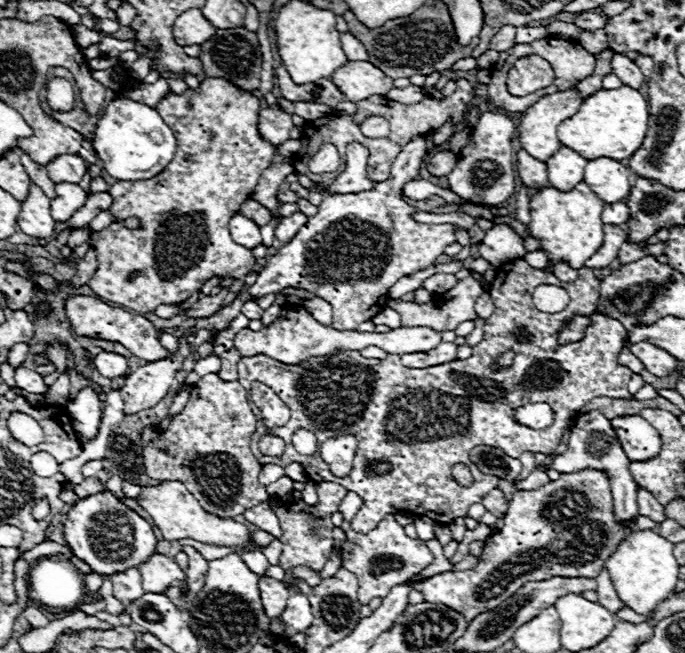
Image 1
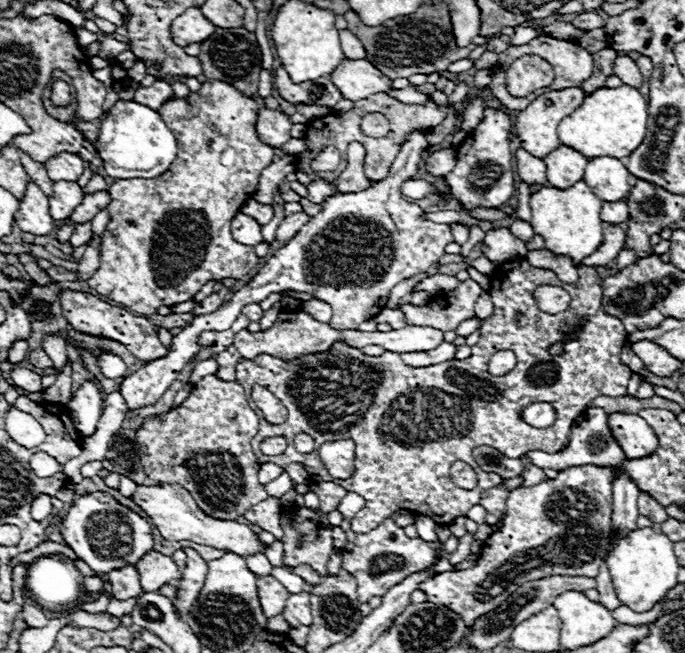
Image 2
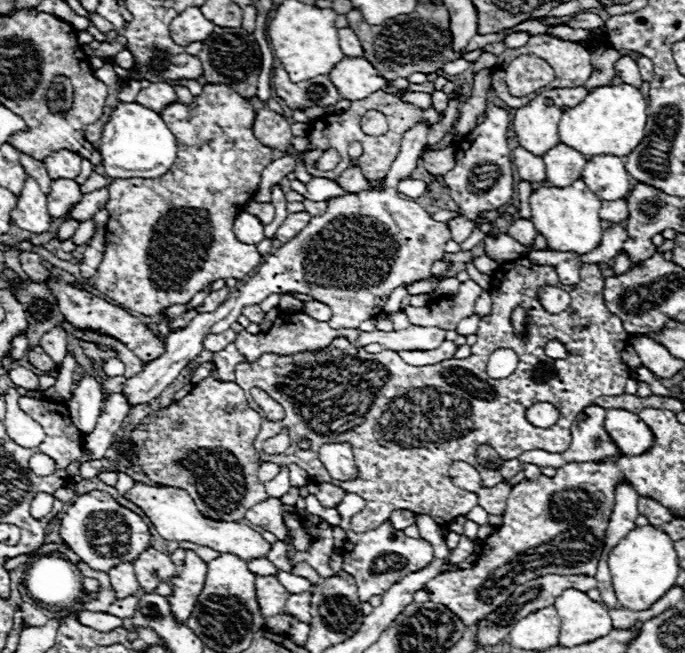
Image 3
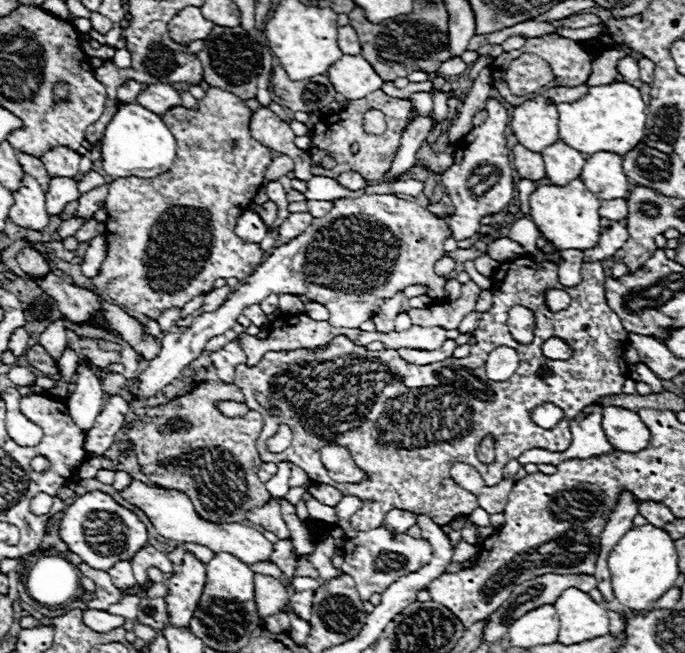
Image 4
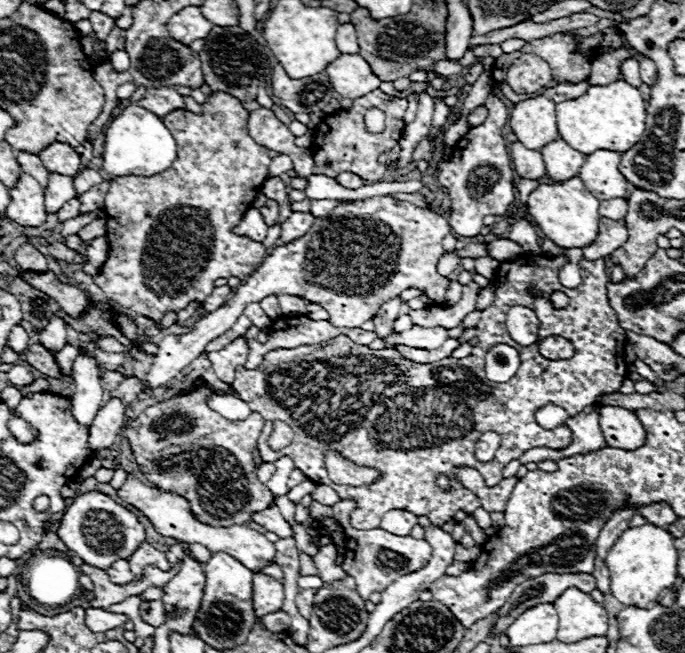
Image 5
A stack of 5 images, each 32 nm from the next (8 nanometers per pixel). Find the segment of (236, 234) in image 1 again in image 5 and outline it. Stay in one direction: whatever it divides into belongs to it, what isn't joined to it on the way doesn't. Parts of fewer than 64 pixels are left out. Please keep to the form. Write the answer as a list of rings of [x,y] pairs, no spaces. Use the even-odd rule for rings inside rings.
[[[250,208],[236,228],[238,228],[240,236],[248,236],[256,242],[262,242],[268,234],[268,224],[264,222],[264,218],[260,216],[260,212],[256,208]]]

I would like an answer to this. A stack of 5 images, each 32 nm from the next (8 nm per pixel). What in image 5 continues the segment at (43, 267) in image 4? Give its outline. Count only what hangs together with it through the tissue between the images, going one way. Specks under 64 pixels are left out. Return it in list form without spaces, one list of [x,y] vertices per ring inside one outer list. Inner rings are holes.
[[[30,242],[22,244],[16,250],[16,262],[22,270],[32,270],[32,272],[44,272],[48,268],[46,266],[46,256],[40,254]]]

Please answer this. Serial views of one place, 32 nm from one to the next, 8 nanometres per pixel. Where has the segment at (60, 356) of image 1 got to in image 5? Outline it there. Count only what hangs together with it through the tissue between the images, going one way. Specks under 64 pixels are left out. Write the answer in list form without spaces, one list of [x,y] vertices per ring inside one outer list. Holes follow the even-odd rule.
[[[52,316],[44,332],[40,334],[40,344],[44,344],[52,354],[56,354],[66,344],[66,322],[58,316]]]

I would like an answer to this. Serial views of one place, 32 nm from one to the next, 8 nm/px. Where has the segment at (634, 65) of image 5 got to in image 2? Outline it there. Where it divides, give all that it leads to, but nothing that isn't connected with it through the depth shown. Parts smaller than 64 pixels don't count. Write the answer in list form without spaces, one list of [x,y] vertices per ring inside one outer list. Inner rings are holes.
[[[618,56],[614,62],[614,74],[624,82],[624,84],[632,84],[634,88],[640,88],[644,78],[636,66],[636,62],[630,56]]]

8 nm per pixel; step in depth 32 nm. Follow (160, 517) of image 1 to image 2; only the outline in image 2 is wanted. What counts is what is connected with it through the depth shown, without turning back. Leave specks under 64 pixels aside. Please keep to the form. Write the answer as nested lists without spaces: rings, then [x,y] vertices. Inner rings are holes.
[[[138,484],[136,492],[130,496],[152,520],[152,524],[158,528],[162,538],[166,540],[192,540],[196,544],[212,546],[216,550],[234,552],[242,558],[252,554],[264,554],[268,544],[260,542],[258,534],[252,532],[246,524],[238,524],[234,520],[216,520],[210,516],[204,516],[200,508],[196,506],[196,500],[178,484],[164,484],[164,486],[142,486]]]

